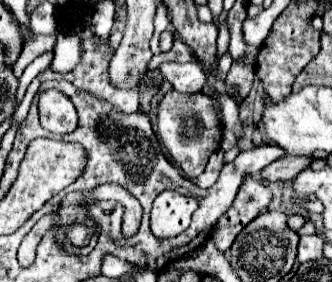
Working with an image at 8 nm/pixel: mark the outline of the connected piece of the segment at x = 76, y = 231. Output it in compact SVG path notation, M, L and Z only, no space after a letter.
M74 222L74 224L70 226L68 234L70 234L70 240L72 240L72 246L74 246L74 248L84 248L84 246L88 246L88 242L90 242L92 230L90 230L84 222Z

